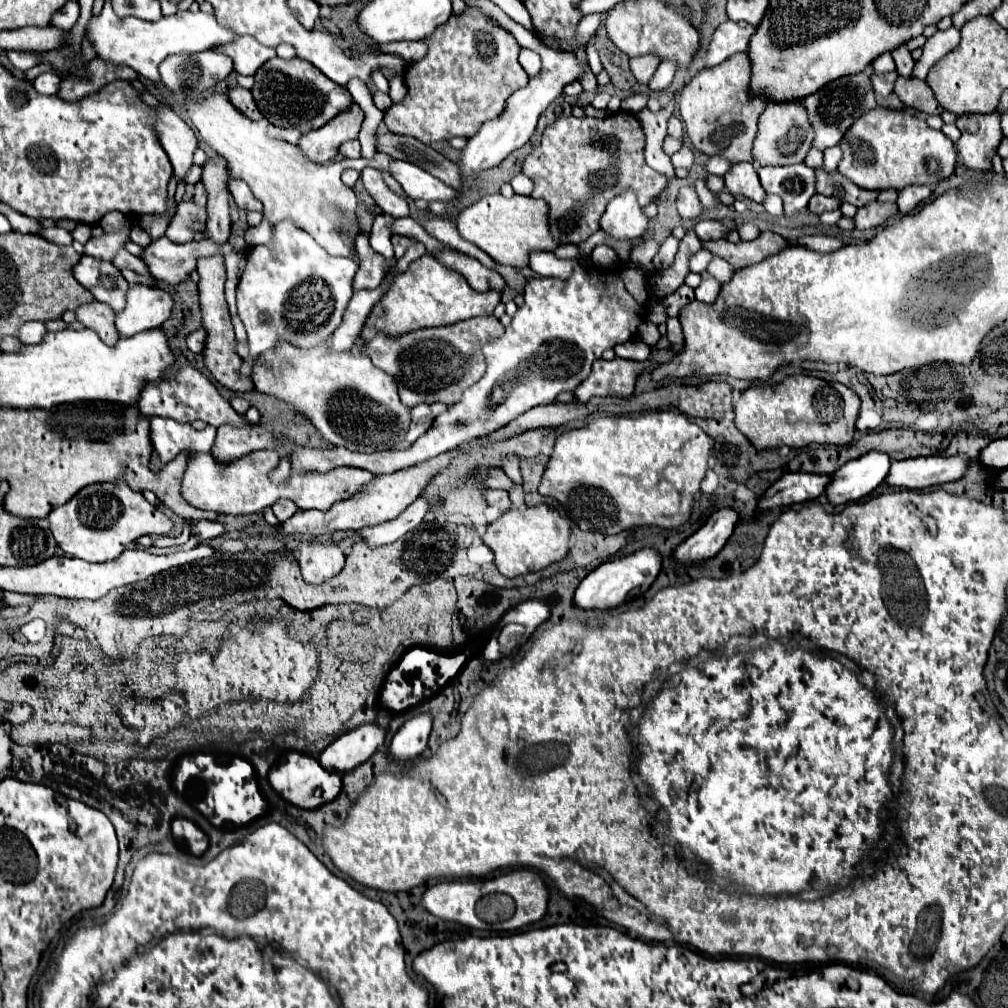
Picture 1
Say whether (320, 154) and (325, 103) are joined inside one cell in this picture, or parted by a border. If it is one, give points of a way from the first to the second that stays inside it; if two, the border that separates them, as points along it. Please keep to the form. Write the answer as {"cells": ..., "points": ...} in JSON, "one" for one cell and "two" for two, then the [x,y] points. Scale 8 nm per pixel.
{"cells":"two","points":[[303,135],[325,126],[338,114],[349,110],[349,107],[354,103]]}

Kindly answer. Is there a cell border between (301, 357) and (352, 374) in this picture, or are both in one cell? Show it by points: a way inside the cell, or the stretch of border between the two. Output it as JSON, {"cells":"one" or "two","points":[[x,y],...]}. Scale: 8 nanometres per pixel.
{"cells":"one","points":[[327,364]]}

